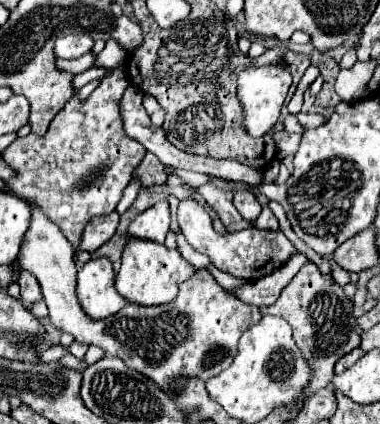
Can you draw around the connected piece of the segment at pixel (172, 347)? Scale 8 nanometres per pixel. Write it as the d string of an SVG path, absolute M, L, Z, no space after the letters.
M33 209L33 219L27 229L27 237L23 239L23 249L21 249L21 267L33 273L41 285L43 291L43 301L49 309L49 321L63 333L71 333L77 343L81 345L97 345L105 351L105 355L115 355L119 357L127 367L147 375L151 381L157 383L159 389L165 393L175 393L183 389L187 379L199 379L199 381L209 381L211 377L219 375L227 365L231 365L231 359L237 355L237 343L241 335L253 325L259 323L259 307L247 305L241 299L237 299L231 291L223 289L215 277L207 271L201 269L197 271L191 279L187 279L179 295L165 305L137 305L137 303L127 303L119 313L107 317L107 319L91 319L85 315L79 299L77 299L77 265L73 259L73 245L67 241L67 237L59 231L55 223L51 223L39 209Z

